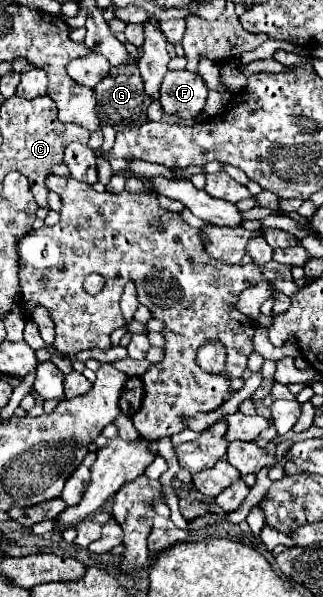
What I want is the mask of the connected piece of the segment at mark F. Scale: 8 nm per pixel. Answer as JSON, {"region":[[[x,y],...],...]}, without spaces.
{"region":[[[187,69],[169,71],[161,83],[163,111],[181,119],[193,119],[207,101],[205,81]]]}

